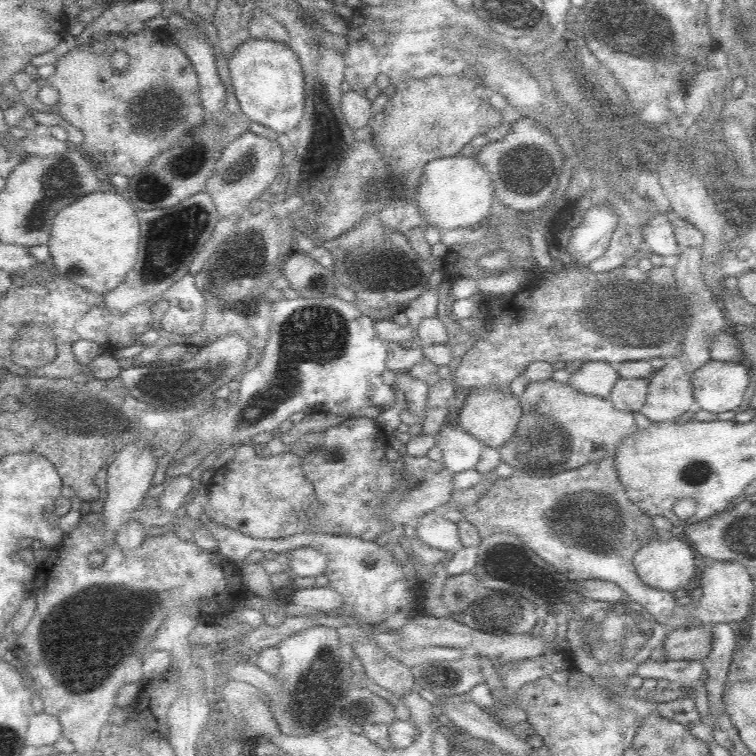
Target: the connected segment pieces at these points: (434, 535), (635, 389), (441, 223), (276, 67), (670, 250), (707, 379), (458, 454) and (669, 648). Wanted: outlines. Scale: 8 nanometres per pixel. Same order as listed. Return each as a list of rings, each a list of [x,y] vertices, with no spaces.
[[[438,506],[424,514],[416,522],[416,536],[422,540],[432,550],[442,550],[444,554],[448,552],[458,552],[462,548],[458,524],[450,522],[446,518],[446,508]]]
[[[618,378],[610,392],[614,408],[622,412],[640,412],[648,398],[648,380],[650,378]]]
[[[450,156],[438,158],[424,168],[422,180],[418,184],[416,204],[426,222],[426,226],[434,226],[440,232],[466,228],[474,224],[482,224],[490,216],[490,206],[494,204],[494,184],[486,168],[472,156]]]
[[[248,40],[230,58],[232,86],[242,114],[254,124],[274,130],[278,136],[298,130],[306,110],[306,80],[298,56],[286,42]]]
[[[666,212],[656,214],[650,222],[646,222],[642,228],[642,236],[644,236],[644,246],[650,254],[660,254],[664,258],[682,252],[674,234],[672,216]]]
[[[708,360],[692,372],[692,388],[696,410],[728,412],[738,410],[750,386],[750,366],[746,362],[720,362]]]
[[[460,424],[458,426],[442,426],[436,438],[436,444],[444,452],[444,462],[450,472],[464,472],[474,470],[484,444],[478,442],[472,434],[468,434]]]
[[[684,626],[666,630],[664,638],[666,660],[688,660],[704,662],[712,652],[712,628]]]

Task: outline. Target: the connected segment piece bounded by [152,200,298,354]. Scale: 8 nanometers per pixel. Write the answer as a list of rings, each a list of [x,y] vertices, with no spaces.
[[[254,200],[244,214],[238,218],[238,226],[234,236],[230,236],[204,264],[202,272],[196,274],[196,288],[204,292],[206,298],[206,314],[202,320],[202,328],[190,336],[168,334],[162,326],[162,320],[168,312],[166,300],[156,300],[152,306],[152,328],[158,330],[160,340],[154,344],[158,350],[172,344],[180,346],[190,340],[192,346],[210,346],[226,336],[240,336],[250,352],[262,354],[268,342],[274,302],[266,296],[272,290],[272,282],[282,276],[282,268],[286,258],[296,250],[296,226],[290,218],[278,218],[274,214],[258,214],[258,200]]]

